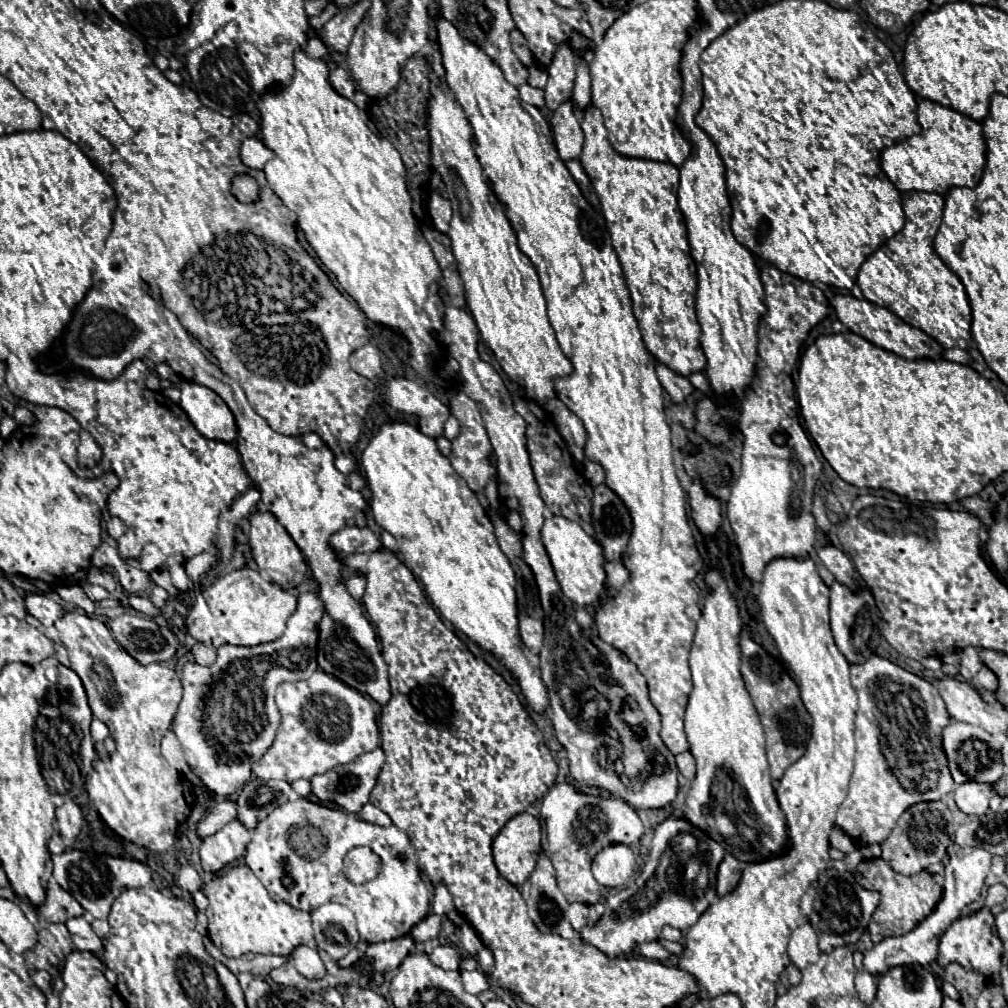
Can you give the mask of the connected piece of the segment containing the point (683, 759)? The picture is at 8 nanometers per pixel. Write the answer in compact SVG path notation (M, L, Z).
M691 752L677 754L675 760L677 760L677 768L679 768L679 772L681 772L687 780L693 780L693 776L695 776L695 760L693 760Z

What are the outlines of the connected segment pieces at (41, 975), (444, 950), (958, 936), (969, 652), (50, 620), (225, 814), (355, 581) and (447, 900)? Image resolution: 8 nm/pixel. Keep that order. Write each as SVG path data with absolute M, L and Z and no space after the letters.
M35 970L35 972L33 972L33 982L35 982L45 994L51 994L51 992L53 992L49 972L45 972L45 970Z
M437 946L431 952L431 960L433 960L433 964L441 966L443 970L459 970L461 952L455 946Z
M985 906L979 912L971 916L961 916L957 918L941 936L939 942L939 960L943 966L955 962L961 964L967 970L979 972L983 976L989 976L989 980L999 982L999 972L1001 972L1001 956L1003 956L1003 944L999 936L993 932L993 914Z
M967 646L967 648L963 648L961 652L959 652L959 658L961 658L961 664L959 664L959 674L961 674L961 678L963 680L973 680L973 676L981 670L981 666L983 666L983 662L979 660L979 654L977 654L977 650L975 648L971 648L971 646Z
M41 594L27 596L25 606L27 606L27 612L31 616L35 616L45 628L53 628L53 624L65 614L65 610L59 602L55 602L49 596L41 596Z
M215 800L211 810L205 814L203 820L199 820L197 824L197 836L205 838L211 836L213 832L219 832L225 824L229 824L229 820L235 818L235 802L231 800Z
M351 576L349 580L345 580L345 588L353 596L353 600L361 600L361 596L365 592L365 578L363 576Z
M437 884L435 886L435 892L433 892L433 912L435 914L441 914L441 916L447 916L447 918L459 927L462 922L462 917L457 912L455 906L453 906L453 898L449 894L449 890L445 888L445 884Z

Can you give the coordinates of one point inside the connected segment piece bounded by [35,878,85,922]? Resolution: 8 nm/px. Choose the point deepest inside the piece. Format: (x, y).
(59, 906)

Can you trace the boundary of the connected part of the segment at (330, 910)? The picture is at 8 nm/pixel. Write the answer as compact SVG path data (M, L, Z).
M343 904L319 906L311 912L311 918L317 946L325 950L335 962L359 942L353 912Z

